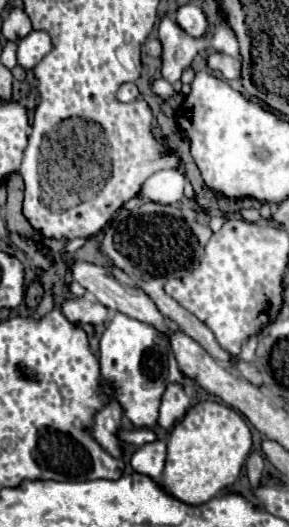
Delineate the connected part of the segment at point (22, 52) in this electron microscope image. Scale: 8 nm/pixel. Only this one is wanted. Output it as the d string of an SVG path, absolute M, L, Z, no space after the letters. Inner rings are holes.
M33 30L29 32L29 36L21 38L17 42L19 50L17 50L17 60L25 70L31 70L39 64L39 60L53 48L51 38L47 32L41 30Z

